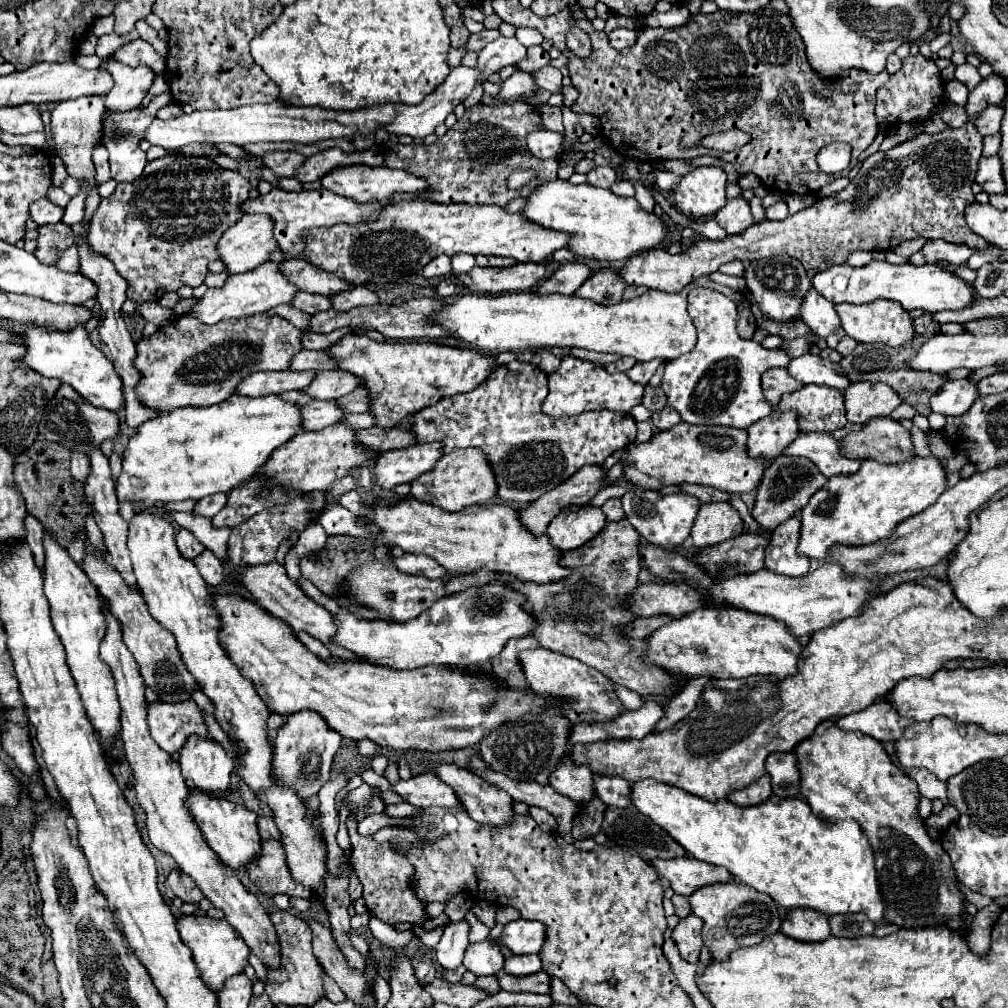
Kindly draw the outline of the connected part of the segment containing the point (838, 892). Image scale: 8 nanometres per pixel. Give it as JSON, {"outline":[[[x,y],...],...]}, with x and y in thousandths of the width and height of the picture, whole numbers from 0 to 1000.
{"outline":[[[648,773],[626,781],[628,799],[656,818],[686,850],[719,860],[729,874],[761,886],[775,900],[803,900],[818,908],[858,906],[866,916],[876,914],[878,894],[868,870],[866,840],[850,814],[820,816],[791,791],[731,801],[723,793],[705,797]]]}

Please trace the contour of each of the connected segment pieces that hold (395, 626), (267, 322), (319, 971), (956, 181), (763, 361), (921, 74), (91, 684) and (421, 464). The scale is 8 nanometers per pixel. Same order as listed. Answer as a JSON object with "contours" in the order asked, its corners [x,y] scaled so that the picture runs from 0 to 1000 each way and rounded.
{"contours":[[[[489,576],[489,580],[465,582],[457,588],[441,590],[438,592],[438,596],[434,596],[434,600],[430,600],[430,604],[424,604],[422,608],[418,608],[418,612],[412,612],[410,616],[402,618],[390,618],[382,614],[360,616],[360,612],[354,612],[350,606],[342,602],[338,602],[330,610],[330,616],[334,616],[334,632],[330,632],[330,640],[338,640],[340,644],[354,648],[356,654],[362,654],[364,658],[388,664],[414,664],[422,660],[461,662],[461,660],[481,658],[493,652],[505,634],[517,634],[527,630],[531,620],[531,612],[527,612],[525,604],[521,604],[521,592],[517,592],[517,588],[513,588],[509,582],[501,580],[499,576]]],[[[261,311],[235,318],[217,318],[215,322],[199,322],[191,313],[178,313],[148,336],[136,340],[134,364],[142,374],[136,392],[140,400],[158,408],[219,400],[231,392],[231,386],[247,370],[287,366],[287,356],[301,346],[299,334],[301,330],[277,313]]],[[[273,904],[269,908],[269,914],[277,928],[279,957],[277,957],[277,961],[267,963],[265,975],[263,975],[263,985],[273,999],[275,997],[285,997],[285,999],[305,997],[305,999],[309,999],[318,989],[322,989],[322,981],[320,981],[320,965],[322,963],[320,963],[318,955],[314,953],[314,949],[311,947],[311,938],[309,938],[311,926],[299,910],[287,906],[287,904]]],[[[981,74],[961,92],[957,102],[959,122],[955,126],[939,126],[926,134],[914,132],[882,150],[866,152],[856,160],[840,188],[811,197],[805,205],[783,213],[777,219],[757,219],[745,223],[735,233],[723,233],[717,239],[697,237],[676,253],[666,253],[658,247],[632,251],[612,269],[612,275],[622,283],[630,281],[640,283],[642,287],[670,291],[727,257],[739,261],[779,251],[793,257],[801,269],[814,269],[838,261],[838,255],[846,249],[880,249],[898,237],[910,235],[975,245],[979,239],[967,233],[957,221],[957,207],[967,201],[963,184],[975,148],[975,136],[967,126],[967,118],[977,106],[993,104],[995,98],[997,82],[989,74]]],[[[689,285],[684,291],[684,313],[691,324],[693,338],[686,350],[672,354],[672,358],[660,360],[656,384],[662,392],[662,400],[674,408],[680,420],[686,422],[725,422],[731,426],[741,426],[749,418],[767,410],[755,388],[755,372],[765,364],[783,362],[785,352],[779,346],[759,346],[755,340],[735,336],[731,330],[731,303],[717,291],[709,291],[709,287]]],[[[902,55],[896,59],[896,66],[884,74],[882,82],[878,82],[870,90],[870,118],[880,120],[882,126],[898,122],[898,120],[914,120],[922,116],[922,112],[934,104],[936,100],[936,78],[934,70],[926,59],[916,55]]],[[[49,529],[43,531],[43,545],[45,545],[45,559],[43,559],[45,592],[49,594],[49,600],[51,600],[53,622],[64,642],[66,660],[80,688],[86,711],[92,717],[92,721],[98,725],[100,737],[104,739],[118,727],[120,703],[118,703],[110,664],[98,652],[98,638],[104,630],[104,612],[100,608],[100,598],[96,594],[98,590],[94,580],[84,570],[84,566],[72,557],[66,545],[61,545],[61,541],[57,541],[53,533],[49,533]]],[[[436,438],[382,447],[372,459],[372,479],[380,485],[408,479],[412,473],[426,469],[439,451],[441,447],[438,445]]]]}

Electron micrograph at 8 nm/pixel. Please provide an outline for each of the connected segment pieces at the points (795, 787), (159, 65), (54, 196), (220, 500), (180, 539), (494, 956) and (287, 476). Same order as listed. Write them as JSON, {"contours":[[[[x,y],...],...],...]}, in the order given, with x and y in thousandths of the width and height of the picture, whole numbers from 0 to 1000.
{"contours":[[[[765,747],[759,753],[759,763],[765,771],[765,781],[771,791],[793,789],[793,763],[787,747]]],[[[134,39],[134,41],[124,43],[122,47],[118,47],[112,53],[112,59],[122,63],[122,64],[130,64],[130,66],[146,64],[146,66],[150,66],[158,74],[164,70],[164,59],[158,57],[154,53],[154,49],[146,41],[142,41],[142,39]]],[[[49,186],[47,188],[47,197],[51,199],[51,201],[55,201],[55,203],[59,203],[59,205],[64,205],[66,203],[66,199],[68,199],[68,193],[61,188],[61,186]]],[[[213,489],[211,493],[201,493],[199,497],[195,497],[193,509],[203,511],[203,513],[211,513],[223,503],[223,499],[225,499],[225,489]]],[[[178,525],[176,527],[176,545],[180,547],[182,553],[193,555],[203,543],[191,533],[191,529],[188,529],[186,525]]],[[[477,934],[477,936],[467,936],[461,943],[461,951],[459,957],[463,959],[463,963],[475,967],[491,967],[499,961],[499,947],[493,936],[489,934]]],[[[334,420],[318,428],[295,430],[287,439],[279,441],[275,449],[269,451],[269,455],[257,469],[263,469],[265,475],[275,475],[279,479],[283,477],[283,481],[289,481],[293,485],[326,487],[326,481],[330,481],[330,477],[336,477],[348,467],[358,465],[362,459],[372,457],[374,453],[376,453],[374,447],[356,441],[354,428],[346,420]]]]}

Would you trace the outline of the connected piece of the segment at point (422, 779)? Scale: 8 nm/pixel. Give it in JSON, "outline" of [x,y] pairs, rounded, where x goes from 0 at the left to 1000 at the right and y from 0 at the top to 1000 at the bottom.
{"outline":[[[430,767],[410,769],[404,775],[396,775],[390,781],[404,797],[424,803],[424,801],[459,801],[451,785],[445,783],[438,773]]]}

